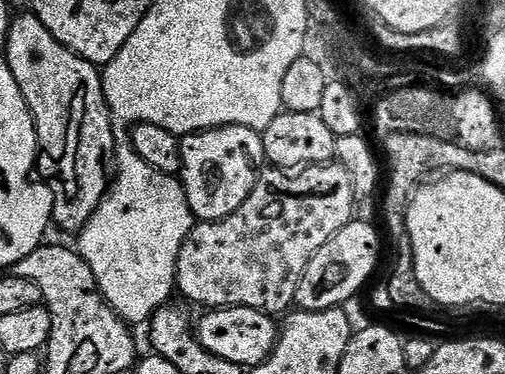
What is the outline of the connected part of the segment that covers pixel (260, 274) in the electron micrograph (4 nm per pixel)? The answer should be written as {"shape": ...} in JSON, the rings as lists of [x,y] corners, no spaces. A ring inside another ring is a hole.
{"shape":[[[335,160],[328,162],[325,166],[304,166],[301,170],[261,169],[260,178],[254,184],[250,196],[246,196],[246,204],[242,204],[242,208],[238,208],[238,212],[234,212],[217,222],[197,221],[193,225],[190,236],[186,236],[176,261],[176,290],[179,293],[184,293],[190,301],[204,306],[203,308],[237,306],[238,308],[254,308],[258,312],[273,316],[283,315],[285,312],[293,309],[296,293],[298,292],[298,284],[302,280],[310,260],[314,260],[314,256],[318,256],[318,248],[325,246],[334,236],[338,236],[338,232],[342,232],[342,228],[346,228],[346,224],[354,221],[355,214],[352,213],[356,210],[356,202],[358,203],[358,195],[356,189],[352,186],[350,172],[346,172],[346,168]]]}

